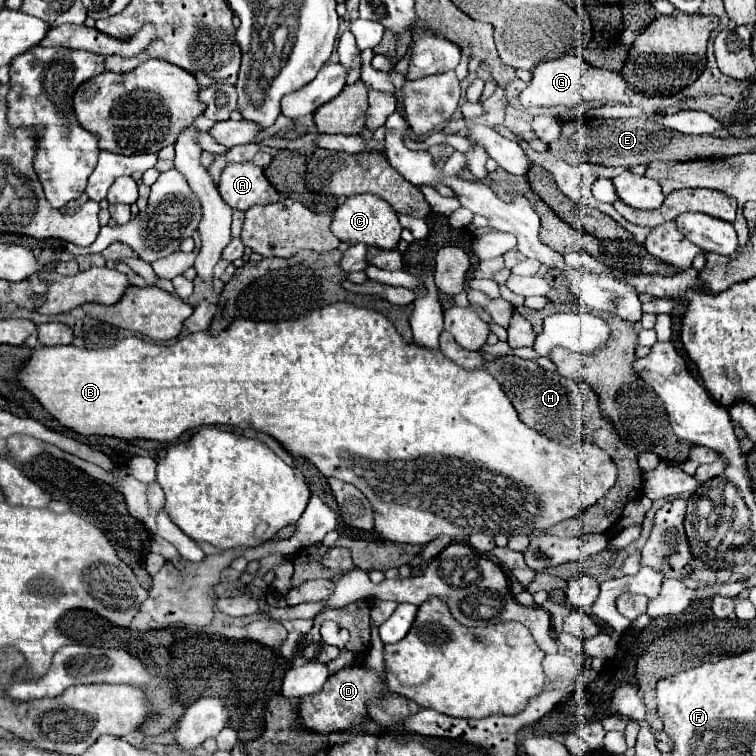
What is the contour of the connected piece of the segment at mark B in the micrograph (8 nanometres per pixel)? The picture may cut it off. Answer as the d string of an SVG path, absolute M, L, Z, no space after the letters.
M333 303L329 307L311 311L305 317L295 321L279 321L279 323L265 323L265 321L251 321L241 319L233 321L225 331L217 337L205 333L189 333L183 339L171 345L157 345L143 341L139 337L125 337L119 345L109 349L79 349L75 345L61 345L61 347L35 347L31 349L29 363L17 371L17 381L23 389L27 389L47 411L55 417L63 427L77 431L79 435L107 435L121 441L133 439L151 439L151 441L175 441L181 433L189 429L209 427L209 425L231 425L231 427L249 427L253 425L257 431L263 431L277 439L293 457L303 457L313 463L325 477L337 477L355 485L371 503L375 531L393 543L411 543L411 545L427 545L431 539L439 535L473 535L473 531L485 531L485 535L531 535L533 531L545 531L559 521L571 519L579 515L585 507L593 505L601 499L617 481L617 467L611 457L589 441L579 441L575 445L561 445L551 441L537 431L529 429L521 423L519 415L515 413L513 405L509 403L507 395L503 393L501 385L487 373L487 369L467 371L453 361L445 359L441 351L433 351L421 345L405 343L395 327L387 321L385 315L357 307L351 303Z

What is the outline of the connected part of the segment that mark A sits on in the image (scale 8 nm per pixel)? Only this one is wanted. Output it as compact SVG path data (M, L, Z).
M229 163L219 181L219 193L231 209L247 211L255 205L279 201L279 193L255 163Z

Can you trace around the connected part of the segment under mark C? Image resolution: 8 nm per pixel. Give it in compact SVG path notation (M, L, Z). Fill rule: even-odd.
M371 193L351 195L351 197L345 199L343 205L337 207L333 221L331 221L331 233L339 241L345 241L349 245L365 243L365 245L373 245L373 247L379 247L379 249L393 249L399 243L401 231L403 231L397 217L399 215L391 209L391 205L383 199L379 199L377 195L371 195Z

